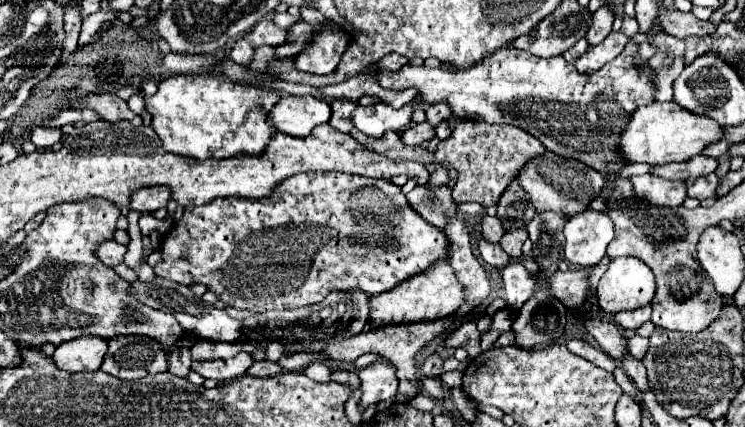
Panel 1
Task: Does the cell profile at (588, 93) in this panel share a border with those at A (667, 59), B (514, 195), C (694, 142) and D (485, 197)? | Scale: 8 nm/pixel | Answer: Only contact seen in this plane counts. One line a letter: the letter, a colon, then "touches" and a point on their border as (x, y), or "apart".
A: touches (654, 79)
B: apart
C: touches (626, 129)
D: touches (506, 124)

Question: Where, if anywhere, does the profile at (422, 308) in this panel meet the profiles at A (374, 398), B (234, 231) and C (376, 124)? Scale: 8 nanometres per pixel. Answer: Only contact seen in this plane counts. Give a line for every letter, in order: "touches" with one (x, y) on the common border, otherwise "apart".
A: apart
B: touches (409, 278)
C: apart

